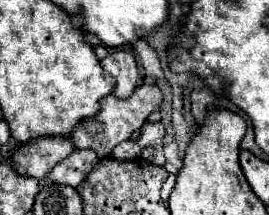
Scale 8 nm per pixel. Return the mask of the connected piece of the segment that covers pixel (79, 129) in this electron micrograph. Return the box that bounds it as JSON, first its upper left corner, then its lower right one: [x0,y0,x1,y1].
[71,85,163,159]

